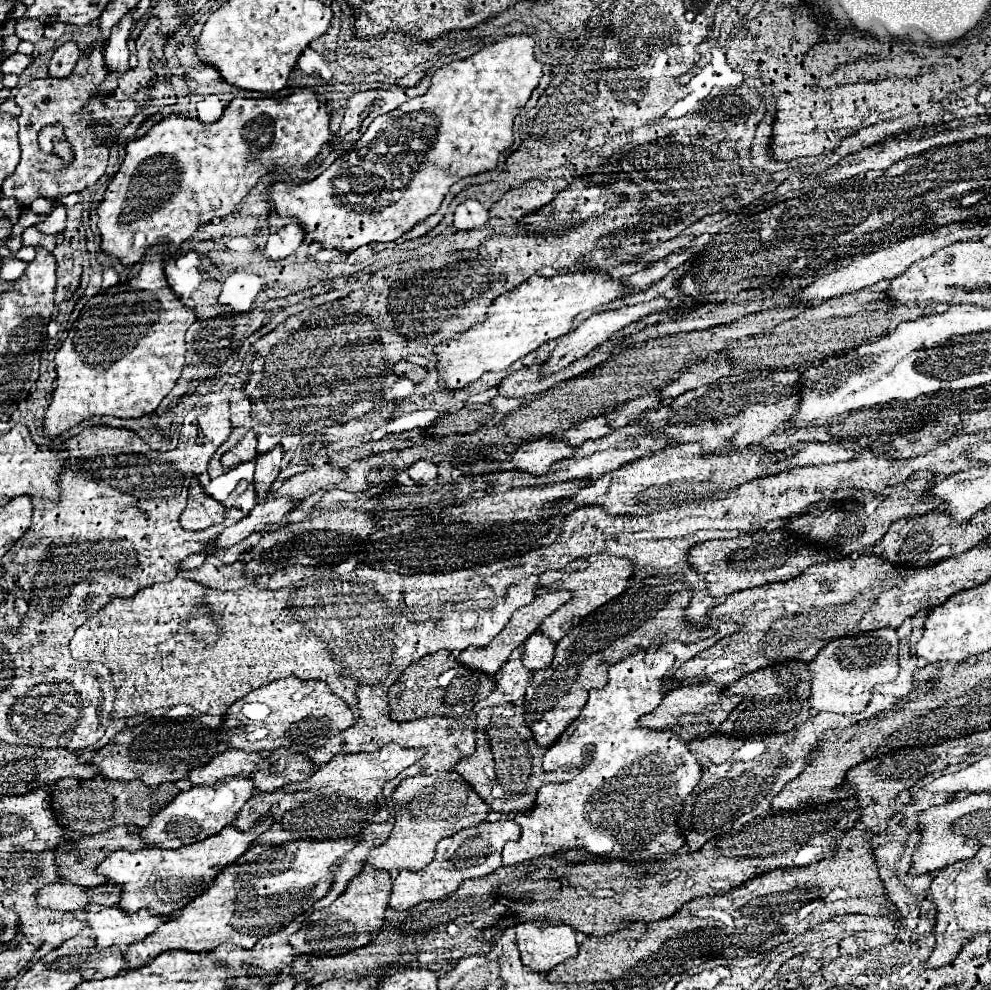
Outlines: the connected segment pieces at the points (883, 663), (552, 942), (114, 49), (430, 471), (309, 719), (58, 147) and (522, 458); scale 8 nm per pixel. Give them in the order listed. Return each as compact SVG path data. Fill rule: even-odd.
M883 627L869 633L839 637L819 651L817 659L809 663L809 669L815 673L811 681L811 697L809 697L809 705L813 709L833 711L833 713L861 713L871 701L873 687L879 683L895 681L899 675L897 631L893 627ZM837 699L839 699L839 709L837 709Z
M545 921L519 923L515 927L515 943L521 961L535 973L547 973L569 957L577 957L579 943L569 925L549 925Z
M131 11L125 15L123 21L119 21L117 27L111 29L111 37L103 49L103 57L105 57L105 67L107 67L107 77L105 83L99 89L99 95L105 93L115 93L115 89L119 87L119 77L129 69L129 49L127 49L127 37L129 37L129 29L133 27L131 21Z
M421 459L421 461L413 463L413 465L407 469L407 473L409 473L409 477L411 477L417 485L427 485L429 481L433 481L433 479L437 477L437 465L431 463L431 461Z
M289 675L235 701L223 715L219 737L227 745L243 751L275 751L279 747L287 747L291 751L307 753L309 749L319 749L329 737L349 729L353 723L355 717L347 703L333 695L323 681L303 681Z
M61 139L61 141L55 141L55 147L53 147L53 155L61 157L63 163L71 163L73 161L73 147L69 145L67 139Z
M539 439L533 443L527 443L519 447L511 459L515 467L521 471L533 473L533 475L543 475L545 471L551 469L553 463L559 463L563 459L575 457L575 449L565 441L565 439Z

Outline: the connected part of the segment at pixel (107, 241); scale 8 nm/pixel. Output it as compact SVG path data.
M295 89L293 95L285 97L285 99L233 99L229 103L229 107L225 109L223 117L211 125L203 125L199 121L193 121L193 119L183 119L179 115L169 115L165 117L163 121L159 121L155 127L151 127L147 131L147 135L143 135L141 139L135 139L135 141L129 141L127 143L127 149L125 149L125 159L117 171L117 175L113 177L113 181L109 183L105 195L103 195L103 201L99 203L97 207L97 215L99 215L99 221L97 221L97 227L99 227L99 233L101 233L101 251L117 257L123 265L135 265L141 261L141 257L145 255L145 251L153 245L159 245L159 243L169 243L169 253L175 255L173 249L177 249L183 241L189 241L191 235L197 231L199 225L205 225L209 223L213 217L225 217L229 215L235 205L251 191L251 187L263 177L267 175L271 169L279 167L279 165L295 165L295 167L301 167L301 165L307 165L323 147L323 143L329 139L329 113L327 113L327 107L325 103L319 103L317 101L317 95L309 89Z

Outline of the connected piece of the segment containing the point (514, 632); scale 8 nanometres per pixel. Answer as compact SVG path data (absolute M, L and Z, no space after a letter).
M547 591L547 593L539 595L531 605L517 609L517 611L513 613L513 619L509 619L507 627L505 627L488 646L471 646L467 651L461 651L459 657L457 657L459 663L463 663L463 665L467 665L467 667L473 667L473 669L475 669L475 667L483 667L483 671L485 671L487 675L495 675L495 673L501 669L501 665L507 663L509 655L511 655L519 645L523 645L525 639L527 639L531 633L535 633L535 631L539 629L541 621L543 621L545 617L549 617L553 611L557 611L565 601L567 601L567 591Z

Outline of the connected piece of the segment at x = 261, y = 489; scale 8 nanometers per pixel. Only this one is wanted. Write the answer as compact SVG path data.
M277 445L273 451L259 455L257 461L257 469L255 469L255 493L257 497L263 501L267 499L267 495L271 493L271 483L277 479L279 469L281 469L281 457L283 457L283 449L281 445Z

